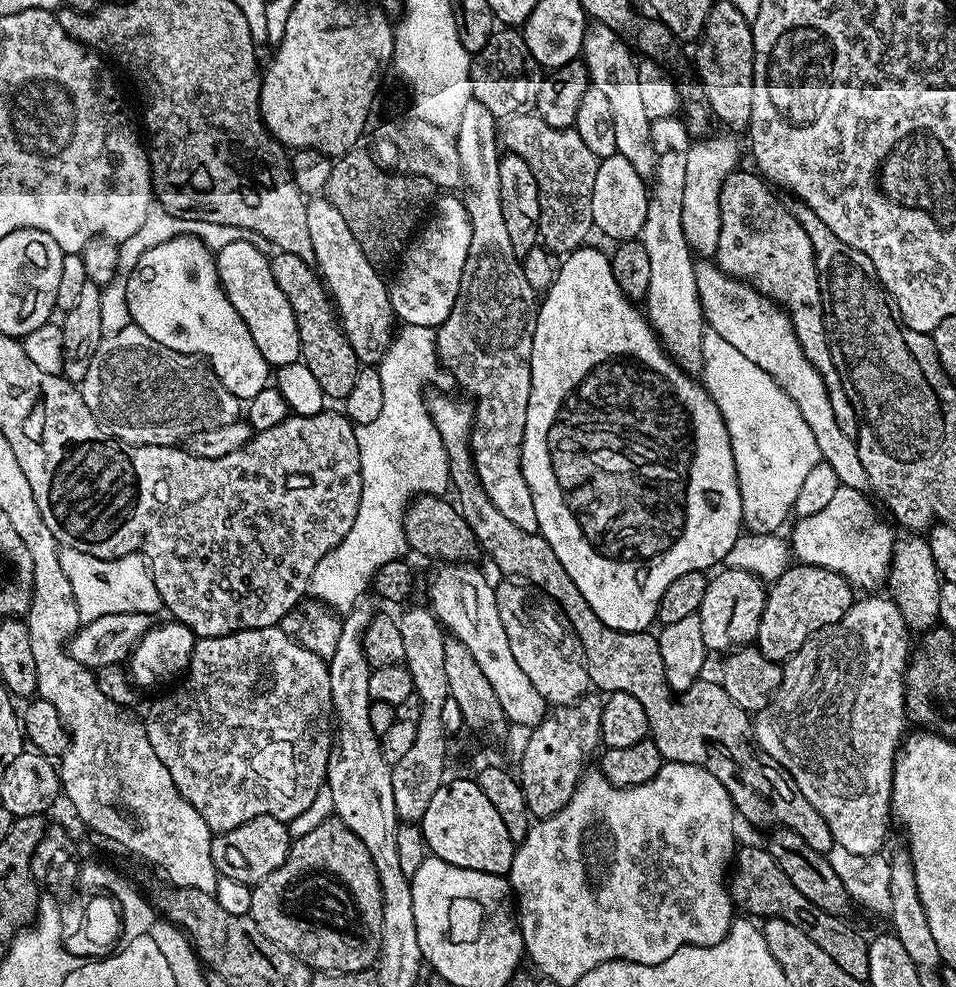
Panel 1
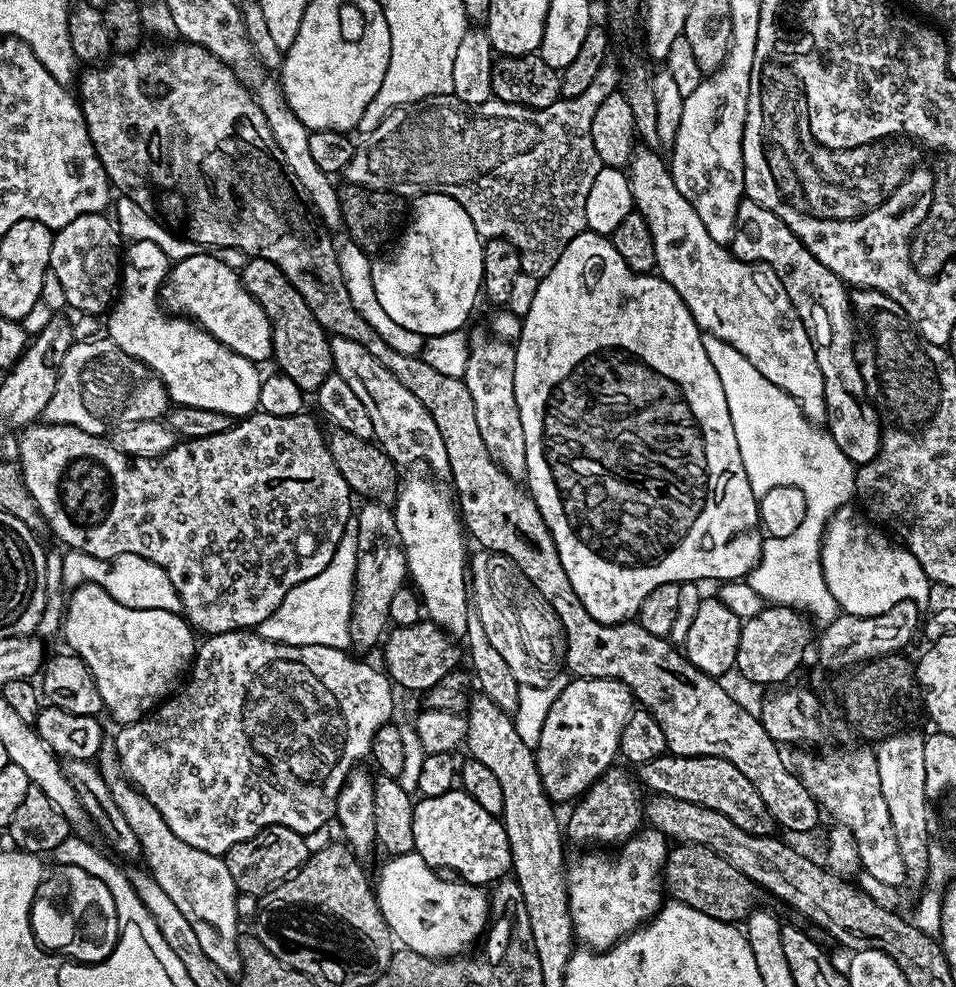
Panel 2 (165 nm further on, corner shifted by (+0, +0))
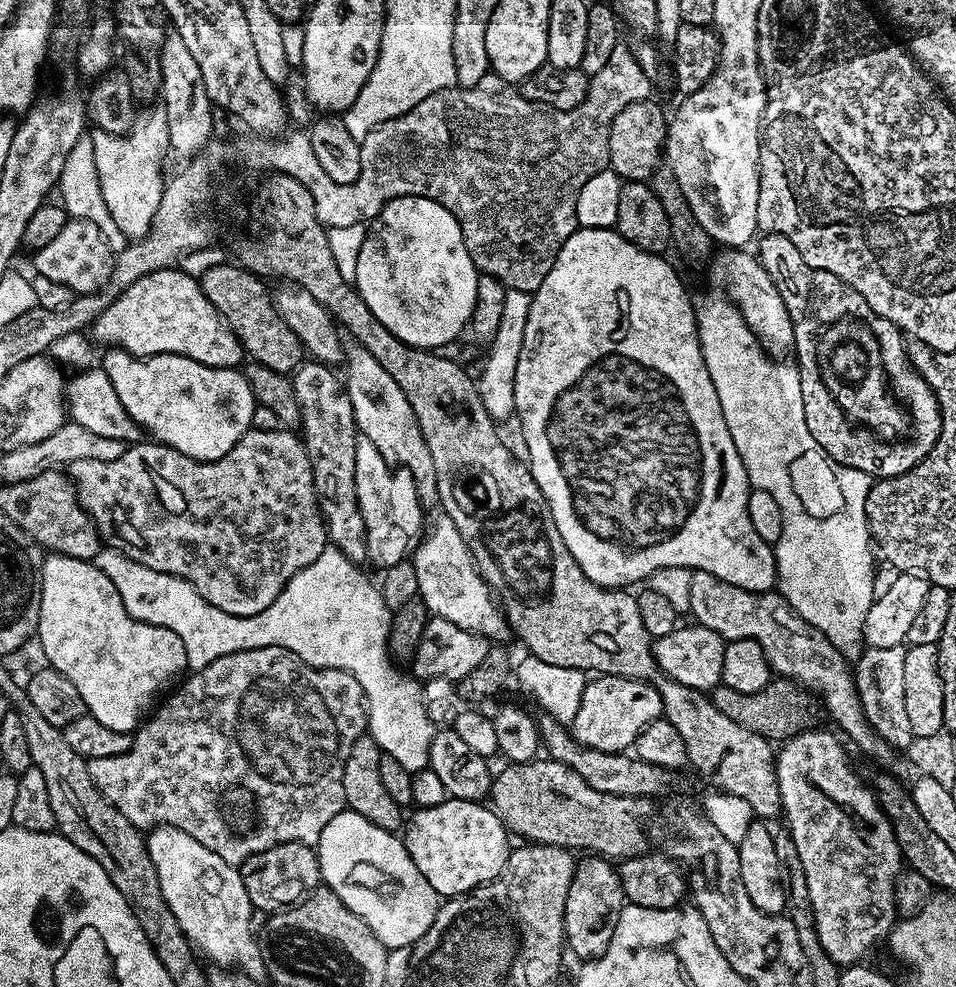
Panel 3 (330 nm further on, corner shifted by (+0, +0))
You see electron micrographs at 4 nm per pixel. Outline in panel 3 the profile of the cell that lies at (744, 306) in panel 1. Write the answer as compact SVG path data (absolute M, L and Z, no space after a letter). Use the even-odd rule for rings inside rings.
M724 250L711 261L712 276L721 284L723 295L735 304L741 318L748 324L749 330L756 335L757 341L765 352L776 358L793 351L794 326L790 322L790 313L786 310L786 302L782 302L782 294L774 286L770 274L761 266L759 259L748 250Z

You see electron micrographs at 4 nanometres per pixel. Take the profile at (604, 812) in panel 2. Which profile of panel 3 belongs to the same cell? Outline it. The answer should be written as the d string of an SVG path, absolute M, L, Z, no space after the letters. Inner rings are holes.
M595 854L585 855L579 861L577 870L572 876L570 890L566 890L566 902L564 903L564 939L569 953L577 956L577 961L587 962L597 960L606 952L606 946L610 946L610 938L614 938L614 926L618 926L618 918L625 906L624 891L617 865L611 859L601 858Z

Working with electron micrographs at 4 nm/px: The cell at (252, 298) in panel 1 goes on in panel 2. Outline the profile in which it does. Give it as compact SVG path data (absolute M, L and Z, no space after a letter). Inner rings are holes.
M203 254L181 256L178 262L171 265L168 279L164 281L162 289L163 307L169 313L179 314L184 318L191 317L195 323L206 329L214 338L218 338L218 342L227 344L230 350L234 350L234 354L242 354L242 358L253 362L269 359L272 350L272 323L266 310L262 310L259 302L244 288L239 271L235 267L232 269L226 261L220 261L216 257L219 255L208 255L212 256L203 256Z

